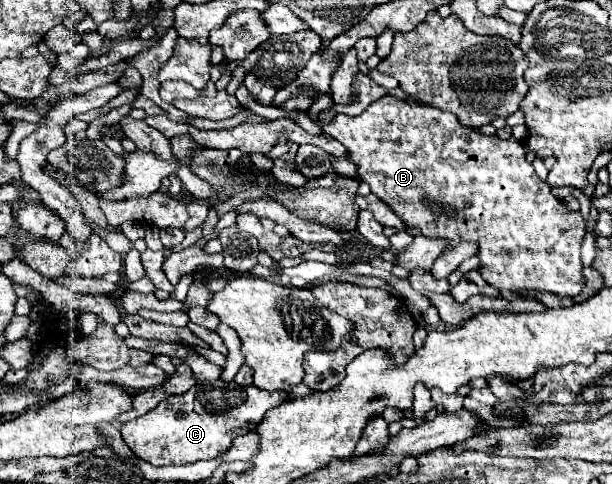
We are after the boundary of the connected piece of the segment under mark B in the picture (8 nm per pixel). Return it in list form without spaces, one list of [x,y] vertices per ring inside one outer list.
[[[383,96],[379,100],[375,100],[361,116],[345,116],[339,114],[333,122],[323,124],[325,134],[333,136],[335,140],[339,140],[345,148],[347,148],[347,158],[355,164],[357,168],[357,176],[359,180],[367,182],[371,186],[371,192],[375,196],[379,196],[379,200],[383,200],[409,228],[417,228],[423,236],[427,238],[439,238],[439,240],[447,240],[447,248],[453,248],[461,242],[475,242],[477,244],[477,258],[479,258],[479,272],[483,276],[483,280],[491,286],[495,286],[497,290],[541,290],[541,292],[551,292],[557,296],[577,296],[583,288],[583,274],[581,274],[581,256],[579,256],[579,248],[581,248],[581,240],[583,240],[583,218],[579,212],[571,212],[563,202],[559,202],[553,194],[549,184],[541,182],[533,170],[533,166],[525,160],[525,148],[521,142],[517,142],[515,138],[509,140],[499,140],[497,136],[485,136],[479,130],[473,128],[465,128],[457,122],[457,116],[453,116],[451,112],[443,112],[431,106],[419,106],[419,104],[409,104],[405,100],[393,98],[393,96]]]

